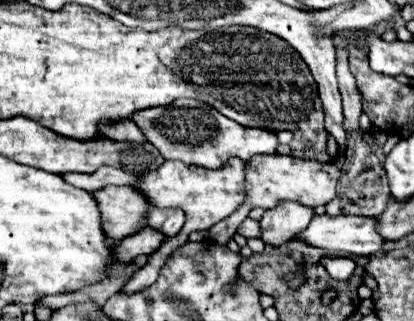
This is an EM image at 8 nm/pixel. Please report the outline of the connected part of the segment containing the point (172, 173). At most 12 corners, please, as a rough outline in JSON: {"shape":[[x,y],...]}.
{"shape":[[166,160],[134,186],[156,208],[184,210],[124,286],[156,282],[166,258],[244,202],[244,162],[208,170]]}

